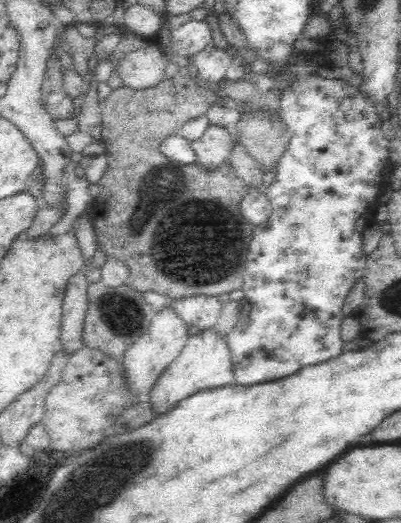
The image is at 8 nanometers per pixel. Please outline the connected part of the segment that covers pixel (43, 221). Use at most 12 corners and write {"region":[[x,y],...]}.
{"region":[[68,180],[55,206],[41,201],[25,238],[46,236],[68,209]]}

